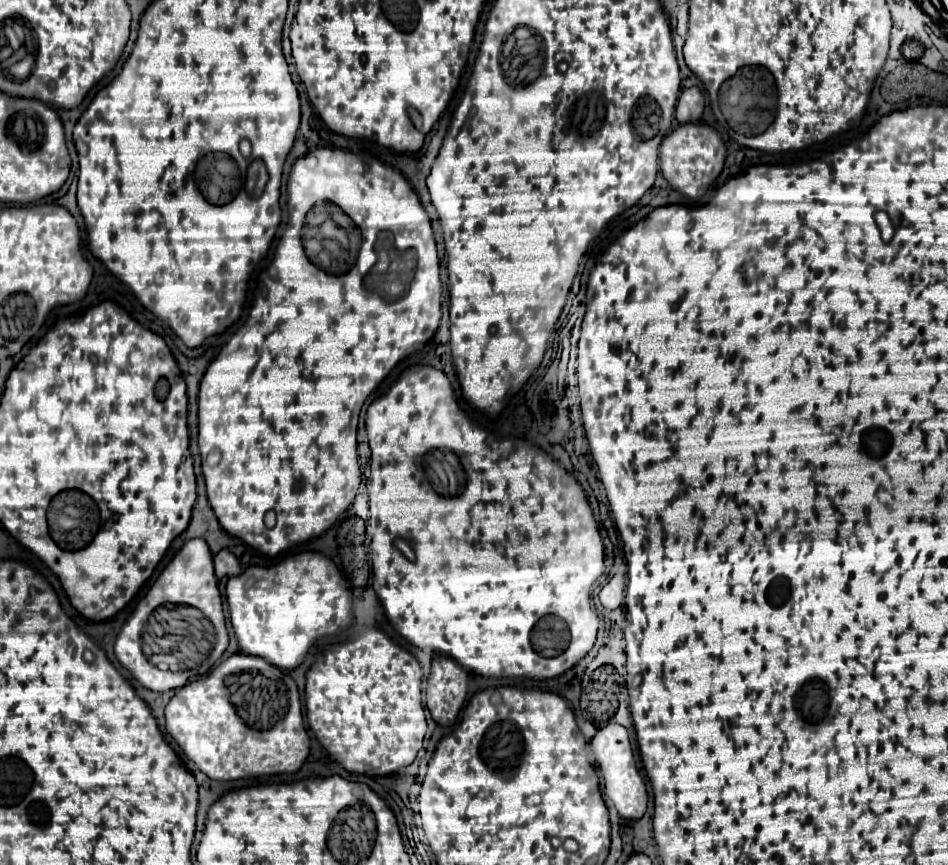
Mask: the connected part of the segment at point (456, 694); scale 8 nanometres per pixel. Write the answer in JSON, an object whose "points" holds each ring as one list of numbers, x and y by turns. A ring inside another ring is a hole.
{"points":[[436,654,426,686,426,706,434,722,452,726,466,700,468,676,450,656]]}

